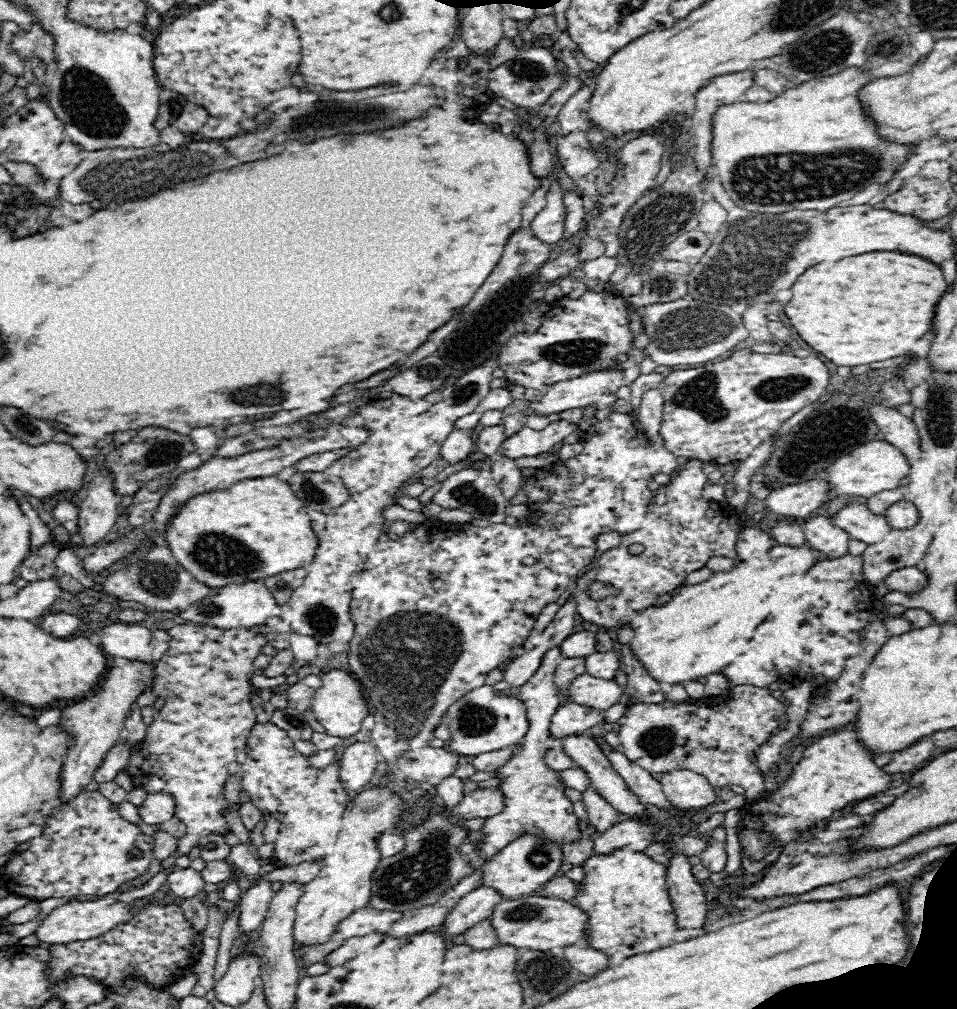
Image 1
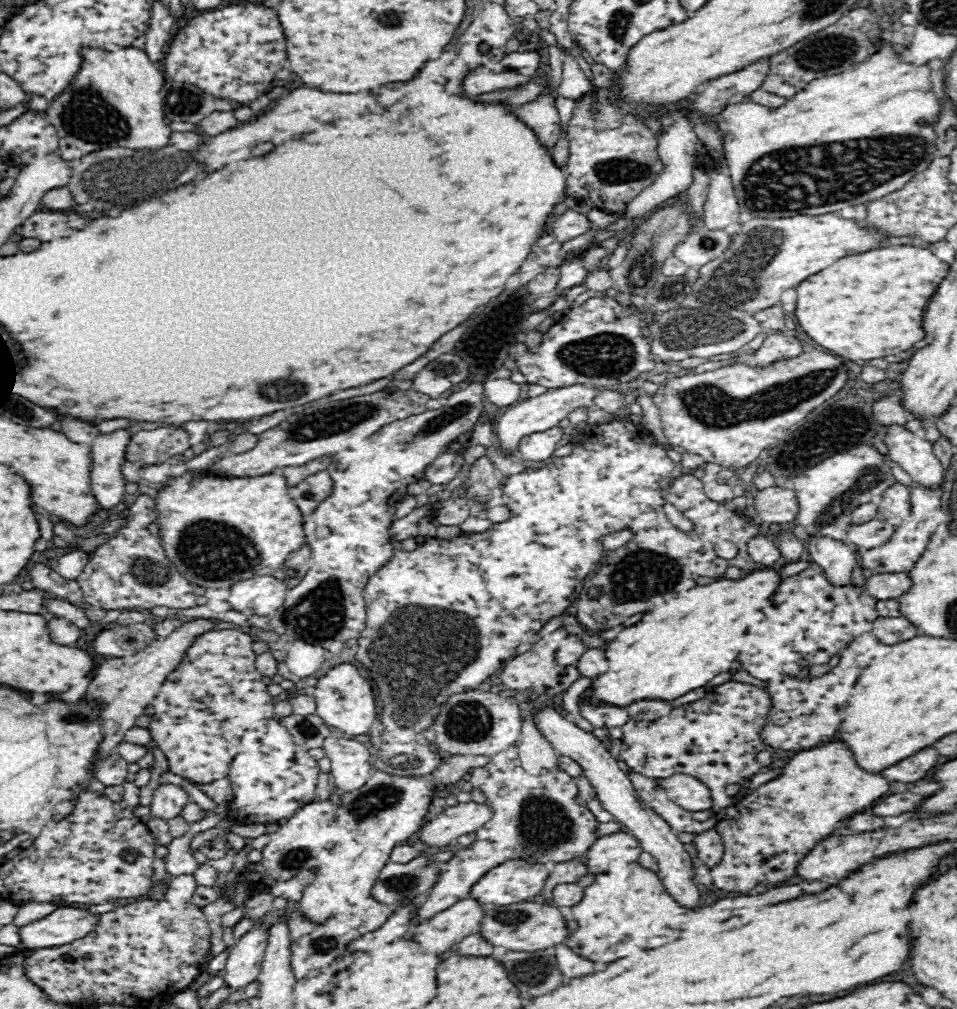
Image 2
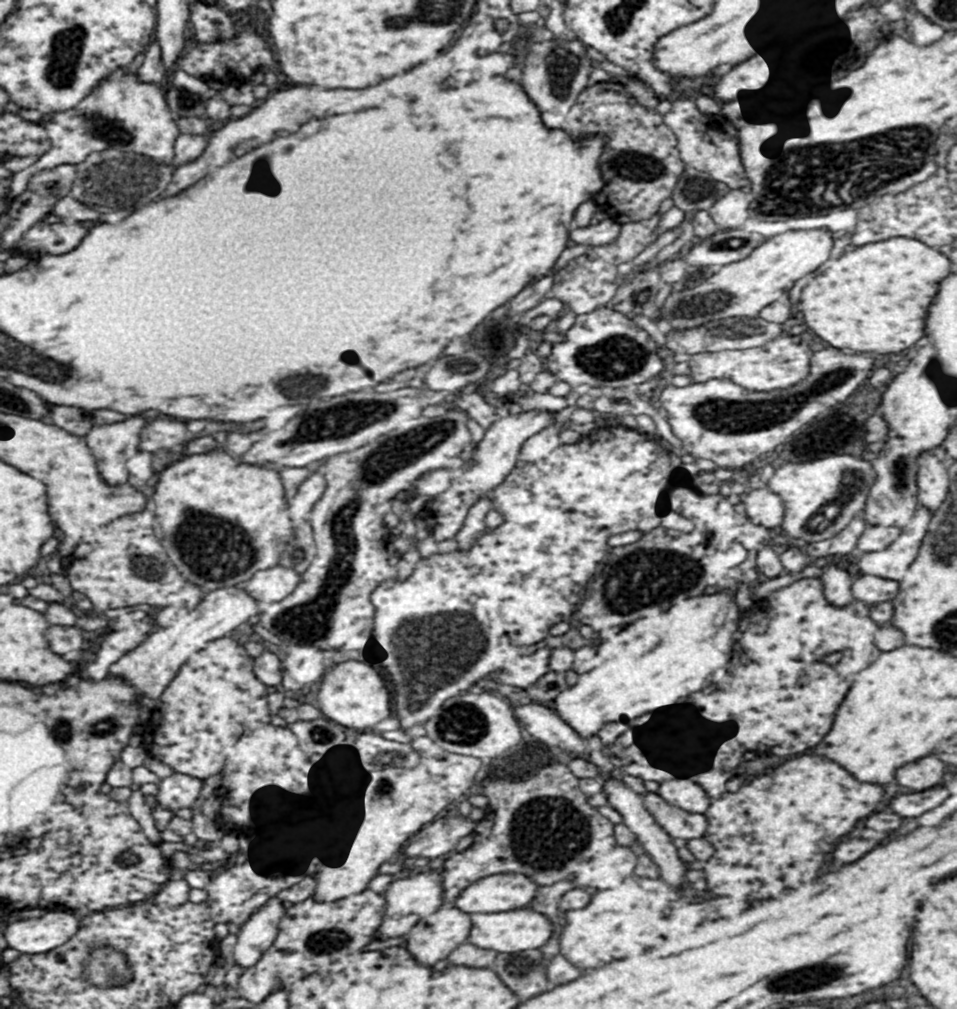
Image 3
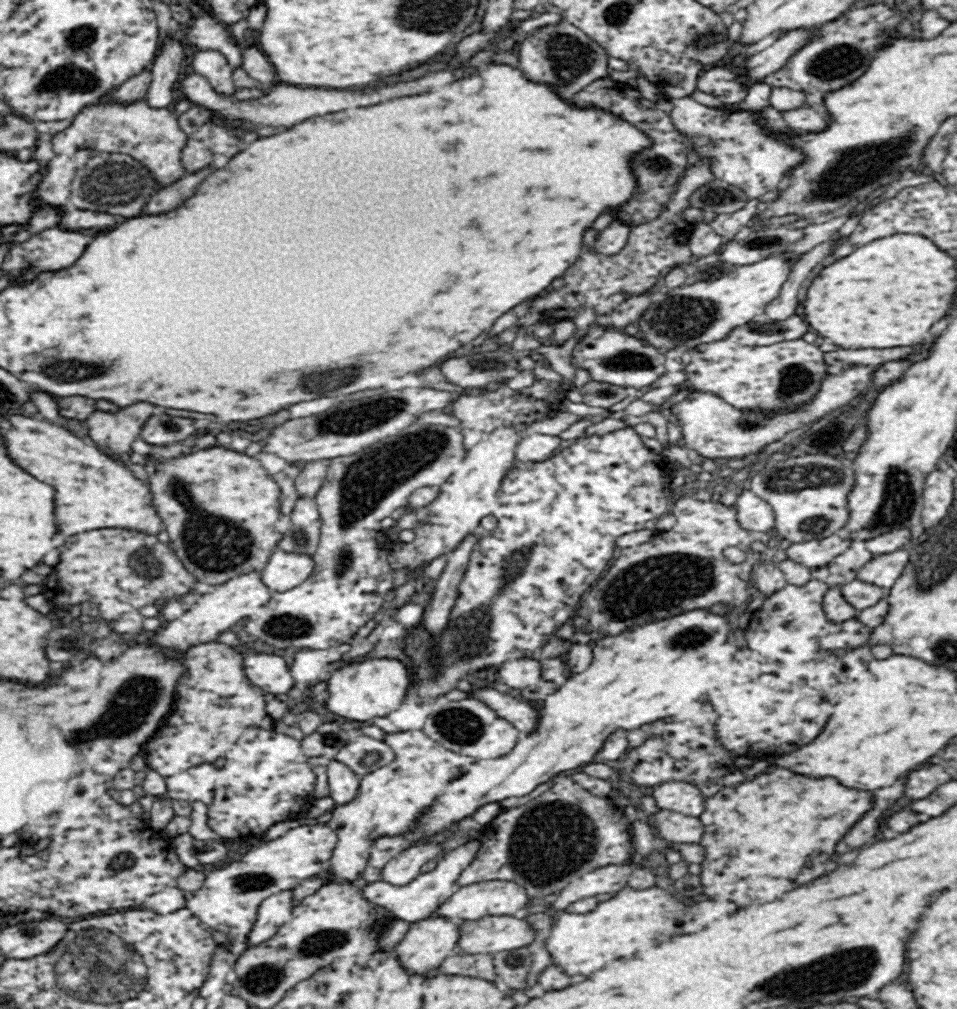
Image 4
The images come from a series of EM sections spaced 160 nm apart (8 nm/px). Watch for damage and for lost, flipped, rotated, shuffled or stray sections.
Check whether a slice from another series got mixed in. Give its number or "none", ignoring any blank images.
none

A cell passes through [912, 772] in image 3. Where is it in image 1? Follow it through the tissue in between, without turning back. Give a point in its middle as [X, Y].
[903, 762]

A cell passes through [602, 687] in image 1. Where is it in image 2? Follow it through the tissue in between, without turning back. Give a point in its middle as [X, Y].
[599, 715]

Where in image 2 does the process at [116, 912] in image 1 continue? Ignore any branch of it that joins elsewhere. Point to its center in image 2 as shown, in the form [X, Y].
[66, 925]

